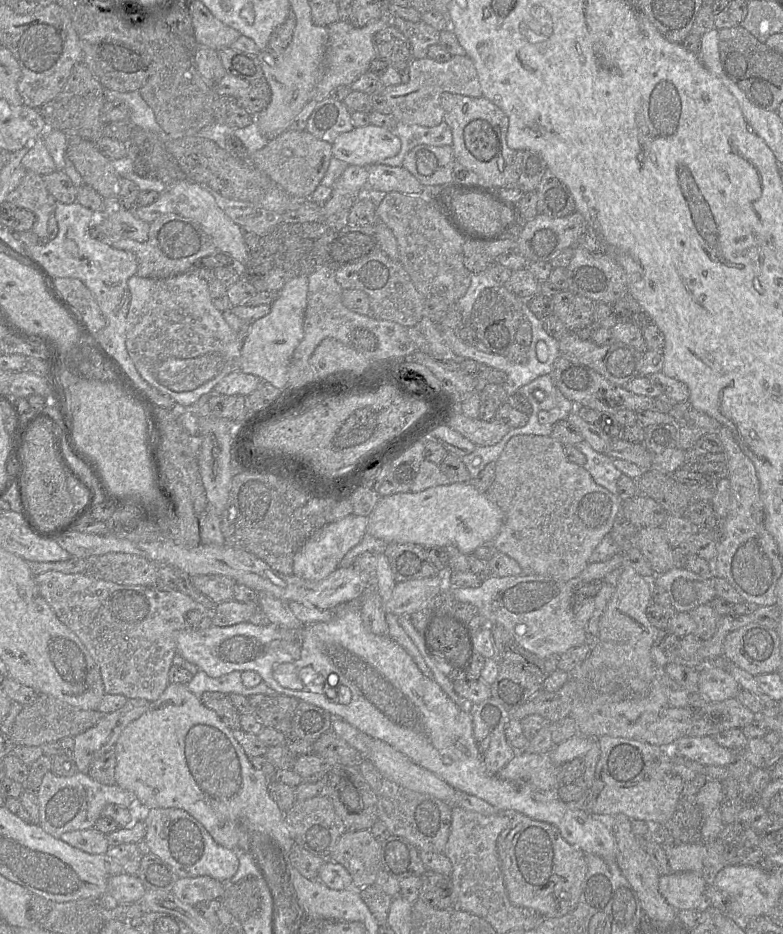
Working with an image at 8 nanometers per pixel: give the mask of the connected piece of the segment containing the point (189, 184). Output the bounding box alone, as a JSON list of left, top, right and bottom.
[168,180,249,267]

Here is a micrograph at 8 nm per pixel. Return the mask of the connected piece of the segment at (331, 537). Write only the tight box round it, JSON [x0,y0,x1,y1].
[293,514,368,581]

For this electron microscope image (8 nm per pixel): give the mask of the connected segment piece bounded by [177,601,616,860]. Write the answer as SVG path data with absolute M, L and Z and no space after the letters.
M358 601L357 603L347 603L346 605L343 605L341 608L336 608L336 609L321 609L321 610L335 610L335 617L328 621L328 622L317 622L317 623L313 623L313 624L303 624L304 626L302 626L301 628L298 629L289 629L286 628L284 626L279 626L273 623L270 623L267 626L259 626L259 625L255 625L252 624L250 622L242 622L242 623L238 623L232 626L210 626L206 629L191 629L191 628L186 628L186 629L182 629L178 636L177 636L177 653L180 654L184 659L186 659L187 661L197 665L200 670L204 671L209 677L212 678L218 678L220 676L223 676L225 674L228 674L230 672L233 671L239 671L239 672L243 672L243 671L254 671L256 673L258 673L261 678L262 681L265 682L270 688L274 689L276 692L278 692L279 694L283 694L283 695L287 695L287 696L291 696L291 697L295 697L299 700L303 700L305 702L308 702L310 704L316 705L320 708L322 708L323 710L327 711L328 713L330 713L334 718L341 718L343 720L345 720L346 722L348 722L349 724L351 724L353 727L357 728L358 730L360 730L361 732L369 735L372 738L378 739L378 740L382 740L386 743L388 743L389 745L391 745L393 748L395 748L396 750L398 750L399 752L403 753L405 756L407 756L408 758L410 758L415 764L428 769L429 771L431 771L432 773L434 773L435 775L437 775L439 778L441 778L443 781L445 781L446 783L448 783L450 786L452 786L456 791L461 791L461 792L465 792L467 794L470 795L474 795L486 802L488 802L489 804L491 804L492 806L494 806L495 808L497 808L500 812L502 813L520 813L523 815L526 815L534 820L537 821L541 821L541 822L546 822L549 824L554 825L555 827L557 827L561 833L561 836L571 845L579 848L580 850L582 850L585 854L594 854L600 857L603 857L605 859L615 859L616 860L616 842L615 842L615 838L613 835L613 832L610 828L609 822L598 818L596 816L594 816L593 814L591 814L587 809L580 807L576 804L568 804L565 803L563 801L561 801L554 792L543 792L537 788L535 788L534 786L530 785L529 783L525 783L525 782L513 782L513 781L507 781L507 780L502 780L500 779L498 776L496 775L490 775L488 774L486 767L485 767L485 763L484 760L482 758L482 755L479 751L478 745L476 743L475 737L474 737L474 733L473 733L473 721L472 721L472 717L470 715L470 712L465 711L463 709L461 709L457 704L455 704L447 695L446 693L442 690L442 688L434 681L429 679L428 677L426 677L421 670L418 668L418 666L416 665L416 663L414 662L414 660L412 659L412 657L399 645L397 644L393 639L391 639L388 635L376 635L371 633L370 631L368 631L362 622L361 619L361 615L360 615L360 609L358 606Z

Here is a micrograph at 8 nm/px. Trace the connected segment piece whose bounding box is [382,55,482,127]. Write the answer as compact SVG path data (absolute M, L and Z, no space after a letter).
M467 55L452 56L447 62L429 58L413 59L409 66L409 82L382 88L382 93L392 110L396 122L406 125L434 127L443 122L444 110L441 94L447 92L469 97L481 97L482 90L473 61Z

